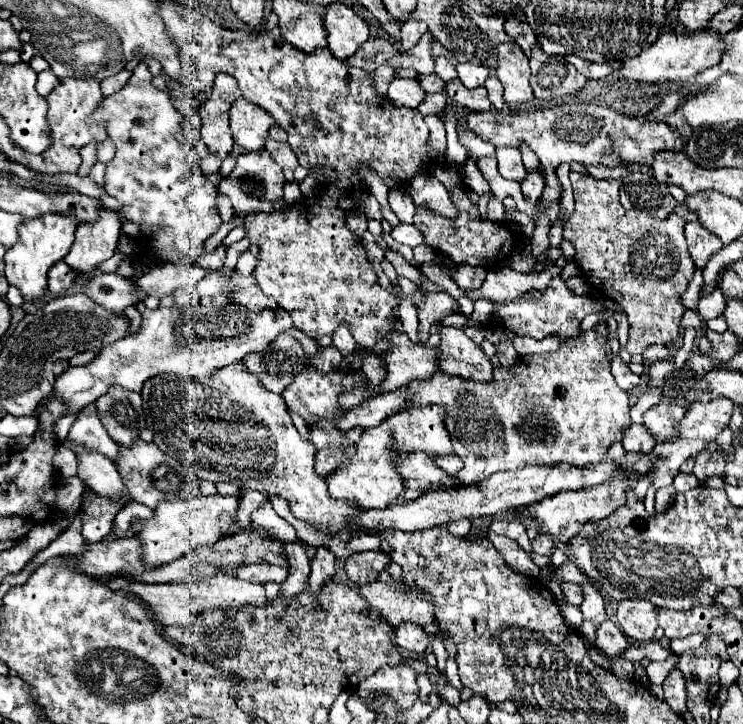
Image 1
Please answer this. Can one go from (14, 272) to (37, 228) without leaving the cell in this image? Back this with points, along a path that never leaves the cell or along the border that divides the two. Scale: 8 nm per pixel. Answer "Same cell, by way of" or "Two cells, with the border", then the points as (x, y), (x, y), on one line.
Same cell, by way of (30, 245)

